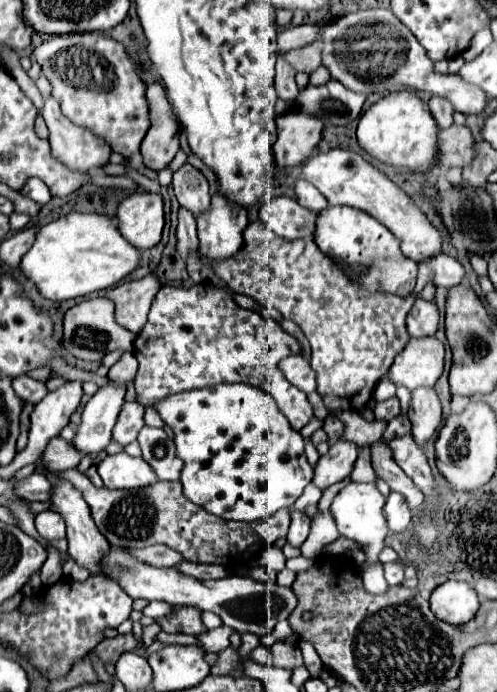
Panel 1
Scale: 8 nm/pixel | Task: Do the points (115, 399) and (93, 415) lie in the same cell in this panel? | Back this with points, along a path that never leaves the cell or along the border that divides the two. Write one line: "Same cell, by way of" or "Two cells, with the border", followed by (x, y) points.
Same cell, by way of (99, 403)

